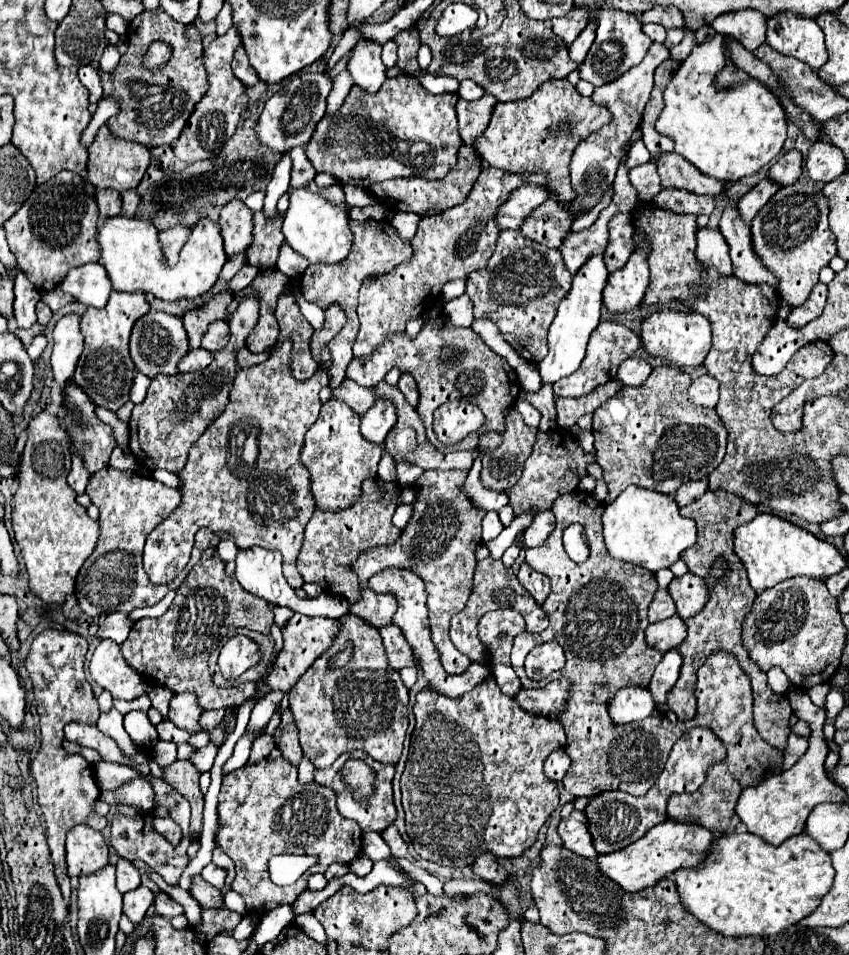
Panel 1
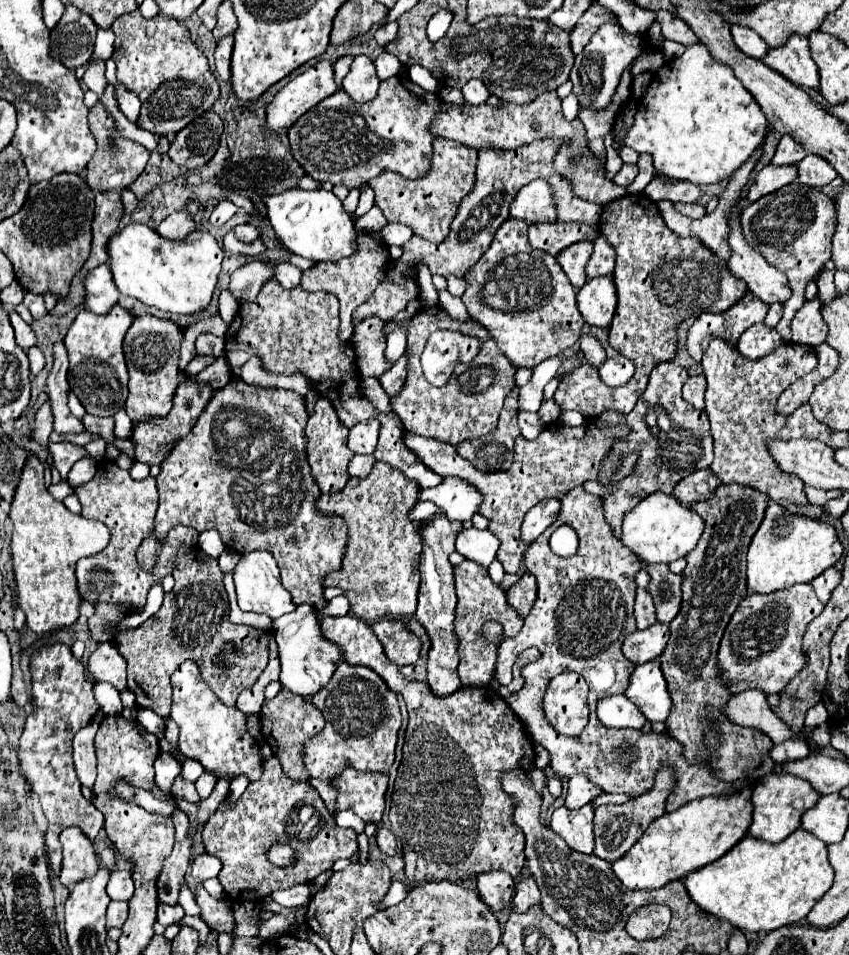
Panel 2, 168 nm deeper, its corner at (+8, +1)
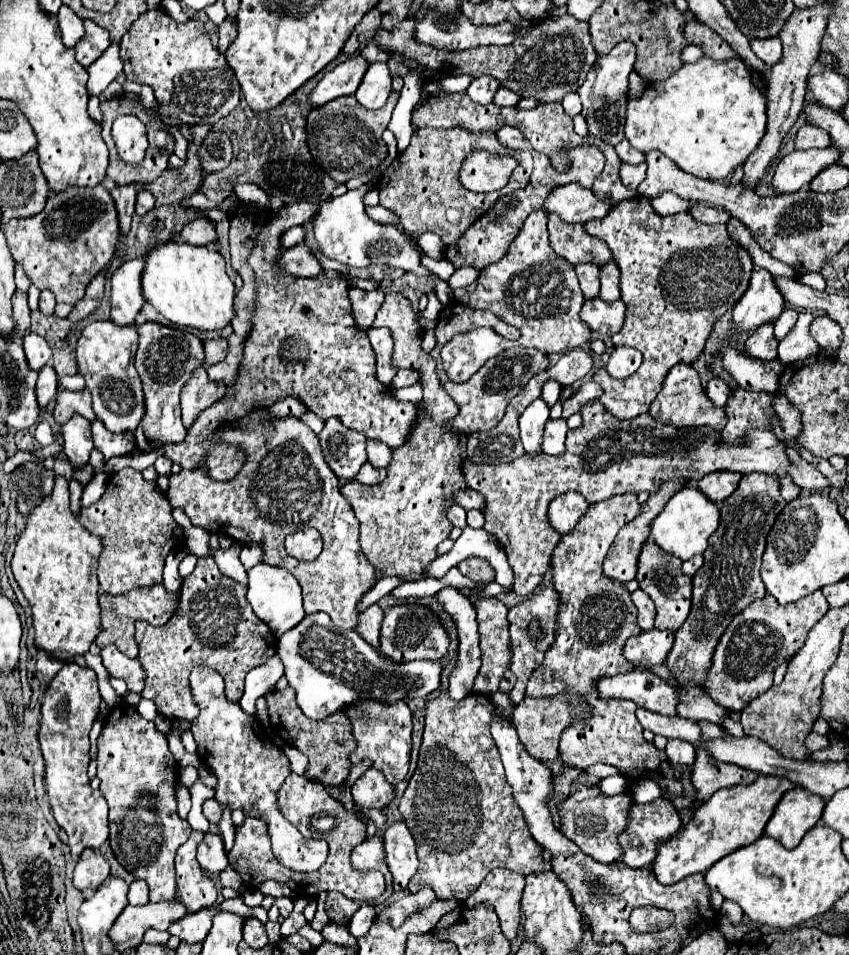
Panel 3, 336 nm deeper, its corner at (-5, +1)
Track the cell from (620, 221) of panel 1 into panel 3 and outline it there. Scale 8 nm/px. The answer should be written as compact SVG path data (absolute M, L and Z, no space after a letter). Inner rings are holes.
M608 263L600 269L600 299L606 303L614 303L616 299L620 299L620 271L616 267L616 263Z

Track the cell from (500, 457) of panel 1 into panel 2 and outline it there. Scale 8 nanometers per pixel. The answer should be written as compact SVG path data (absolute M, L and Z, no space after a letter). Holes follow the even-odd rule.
M513 387L505 399L497 429L491 431L491 435L459 443L459 455L483 473L507 471L513 463L513 441L519 437L517 411L517 387Z

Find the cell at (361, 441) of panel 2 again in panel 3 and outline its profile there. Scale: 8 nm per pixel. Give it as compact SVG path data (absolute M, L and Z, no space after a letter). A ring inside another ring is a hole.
M368 439L368 463L374 467L374 469L386 469L388 463L392 461L392 449L380 441L374 441L374 439Z

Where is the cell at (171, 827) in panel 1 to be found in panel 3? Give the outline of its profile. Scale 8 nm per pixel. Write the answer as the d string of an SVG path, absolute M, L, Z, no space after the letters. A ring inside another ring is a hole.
M118 703L118 705L114 705L114 707L110 709L110 713L108 713L106 721L104 721L104 727L102 727L102 731L100 731L100 737L98 737L98 779L102 781L102 783L100 783L100 791L102 791L102 795L104 795L104 799L108 801L108 807L110 807L110 817L108 817L108 821L110 821L110 837L108 837L108 841L110 841L110 847L112 847L112 851L114 851L118 863L120 863L128 873L132 873L136 879L144 879L144 881L148 883L150 901L152 901L152 903L166 901L166 899L174 899L174 897L176 897L174 857L176 857L178 847L180 847L182 843L186 843L188 837L190 837L190 833L192 833L188 821L182 821L182 819L178 817L178 813L176 813L176 781L178 781L178 773L176 773L176 771L178 771L178 763L176 763L174 755L172 755L170 749L168 749L166 737L164 737L162 733L156 731L154 721L146 721L146 719L136 711L134 705L128 705L128 703Z

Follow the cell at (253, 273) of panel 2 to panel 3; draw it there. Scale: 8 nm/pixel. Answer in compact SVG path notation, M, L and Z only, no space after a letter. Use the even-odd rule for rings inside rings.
M298 243L280 255L280 269L296 277L316 277L322 273L322 265L306 243Z

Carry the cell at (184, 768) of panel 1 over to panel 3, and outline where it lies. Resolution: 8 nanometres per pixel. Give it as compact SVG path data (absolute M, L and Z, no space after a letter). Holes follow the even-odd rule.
M208 799L208 801L204 801L202 813L204 813L204 817L206 817L212 825L218 825L220 819L222 819L222 807L220 807L220 803L218 803L216 799Z

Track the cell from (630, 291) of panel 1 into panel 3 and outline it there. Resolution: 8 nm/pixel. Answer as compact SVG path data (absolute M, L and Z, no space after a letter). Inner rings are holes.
M592 299L592 301L584 303L580 317L592 331L602 333L602 335L614 335L622 329L624 309L626 307L624 307L622 299L618 299L610 305L600 299Z

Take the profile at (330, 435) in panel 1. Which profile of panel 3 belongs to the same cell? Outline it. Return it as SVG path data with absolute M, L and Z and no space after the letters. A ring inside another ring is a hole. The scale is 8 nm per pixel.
M328 419L320 431L322 453L330 469L340 479L354 479L366 463L366 435L344 427L338 419Z

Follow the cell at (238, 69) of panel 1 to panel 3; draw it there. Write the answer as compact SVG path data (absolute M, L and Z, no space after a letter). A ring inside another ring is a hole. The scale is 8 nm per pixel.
M228 17L228 19L224 19L224 23L218 25L218 37L220 37L218 49L220 49L222 53L228 49L226 45L230 45L230 39L234 39L234 35L236 35L236 27L234 27L232 17Z

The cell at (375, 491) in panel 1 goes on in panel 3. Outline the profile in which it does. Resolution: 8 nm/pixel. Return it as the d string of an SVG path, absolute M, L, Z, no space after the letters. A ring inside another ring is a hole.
M386 293L374 327L388 327L392 331L392 359L398 370L414 369L420 373L424 403L422 409L418 409L418 419L412 427L412 435L408 435L408 443L394 451L386 479L378 485L350 481L340 487L340 493L352 505L360 521L360 545L366 559L374 565L376 575L400 575L418 581L424 567L434 561L438 543L442 543L452 529L446 517L448 509L456 505L452 495L466 487L460 451L462 435L452 435L452 431L448 431L448 423L456 417L458 407L436 375L436 361L420 347L424 331L418 327L418 313L402 293Z

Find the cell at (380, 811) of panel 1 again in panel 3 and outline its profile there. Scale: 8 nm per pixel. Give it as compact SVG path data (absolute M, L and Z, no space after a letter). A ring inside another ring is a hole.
M376 767L368 769L360 779L352 785L352 797L362 807L386 807L394 797L394 787L384 779L384 773L380 773Z

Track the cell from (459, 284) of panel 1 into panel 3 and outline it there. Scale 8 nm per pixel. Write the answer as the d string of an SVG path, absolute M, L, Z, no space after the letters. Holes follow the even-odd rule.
M422 257L422 265L428 269L428 271L432 271L432 273L436 273L440 279L444 279L444 281L448 281L450 279L450 275L454 273L454 265L452 263L446 263L446 259L440 259L440 261L436 261L436 259L430 259L430 257Z

